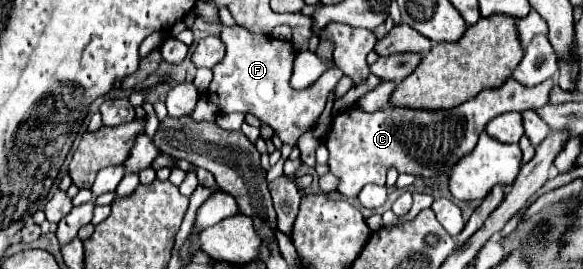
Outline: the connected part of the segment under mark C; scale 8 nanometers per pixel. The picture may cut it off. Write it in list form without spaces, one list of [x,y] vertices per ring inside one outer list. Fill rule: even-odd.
[[[510,77],[498,89],[480,91],[474,99],[468,99],[454,109],[440,111],[390,105],[376,113],[366,113],[360,105],[352,105],[346,113],[338,113],[334,117],[330,133],[324,141],[330,151],[330,173],[340,179],[338,193],[356,197],[368,183],[386,185],[386,173],[390,167],[396,167],[398,173],[410,173],[418,179],[448,175],[452,165],[456,165],[460,157],[466,157],[476,147],[476,141],[490,119],[508,111],[520,113],[546,105],[552,85],[552,79],[548,79],[536,87],[524,87]]]

